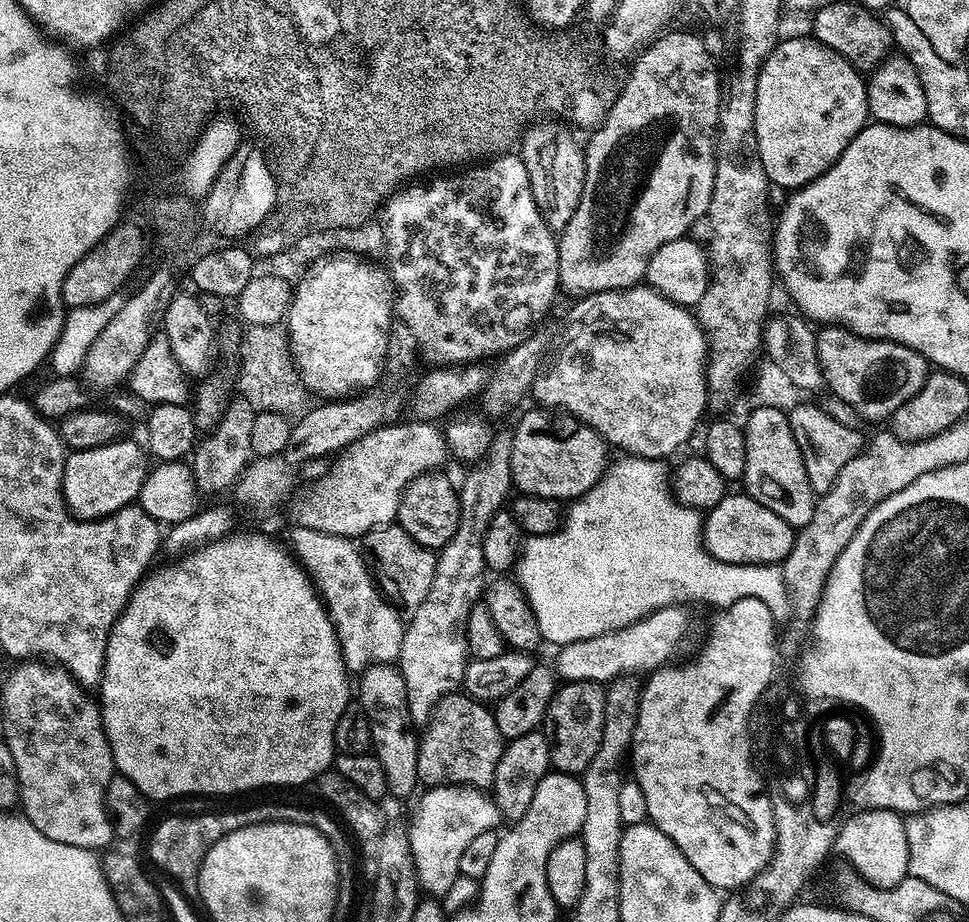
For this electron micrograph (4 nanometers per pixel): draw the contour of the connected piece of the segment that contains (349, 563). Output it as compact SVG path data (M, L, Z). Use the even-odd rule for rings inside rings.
M293 528L291 555L307 572L324 601L349 673L363 674L377 664L399 661L406 620L400 617L401 609L382 591L361 545L359 548L355 539L346 536Z

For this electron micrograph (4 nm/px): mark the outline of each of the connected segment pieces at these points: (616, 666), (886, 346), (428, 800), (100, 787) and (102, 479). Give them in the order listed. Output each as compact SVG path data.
M671 604L658 608L649 616L635 620L630 626L619 628L606 634L598 634L598 638L586 638L582 642L570 642L559 649L560 668L558 672L565 681L591 680L601 686L621 678L631 677L631 672L651 674L663 668L676 652L680 639L688 632L687 607Z
M824 326L817 331L818 356L824 370L827 389L835 399L858 410L865 421L887 421L918 390L930 375L924 357L889 340L868 340L846 326Z
M442 785L429 787L424 793L406 829L408 849L414 858L417 884L429 897L444 898L461 876L458 862L466 845L477 834L493 831L502 819L493 797L479 788Z
M20 662L15 667L4 684L4 720L8 729L2 736L17 763L23 815L39 832L46 834L46 838L54 838L54 842L93 850L107 849L111 845L108 843L114 840L108 787L116 772L116 763L112 757L112 743L104 729L101 705L97 701L95 704L87 696L85 686L62 667L48 662Z
M117 438L111 444L67 453L68 461L62 464L64 500L79 519L100 520L104 516L113 516L119 508L127 508L139 497L150 471L150 456L141 445L140 449L134 441L124 439Z

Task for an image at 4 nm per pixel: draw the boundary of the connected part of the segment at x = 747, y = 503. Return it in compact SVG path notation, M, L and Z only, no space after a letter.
M726 494L718 506L707 509L702 520L702 541L705 551L727 564L780 564L790 554L796 541L796 532L774 510L766 510L762 502L747 494Z

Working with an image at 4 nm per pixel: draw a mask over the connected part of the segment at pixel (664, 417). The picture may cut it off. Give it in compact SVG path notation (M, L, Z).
M637 286L635 288L623 288L622 290L610 290L609 292L593 292L577 300L580 301L572 308L572 316L576 321L568 328L568 341L561 346L556 361L553 364L551 361L543 369L542 374L536 377L534 385L535 403L549 410L571 412L583 424L595 428L597 434L603 436L613 449L621 448L621 453L630 456L641 456L647 460L664 460L669 458L668 456L674 455L691 438L692 431L696 427L698 427L697 429L701 427L700 419L704 416L704 407L708 404L708 396L710 397L710 387L706 375L706 357L710 352L708 349L709 338L701 327L699 319L693 313L691 316L688 313L691 311L685 305L676 304L675 301L662 295L651 286Z

